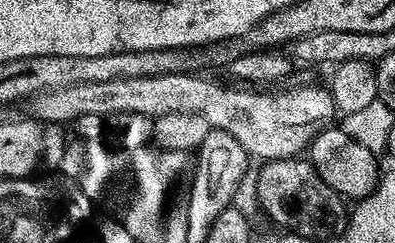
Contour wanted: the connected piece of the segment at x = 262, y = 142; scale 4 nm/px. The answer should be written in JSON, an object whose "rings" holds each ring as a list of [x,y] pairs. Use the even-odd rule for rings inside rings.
{"rings":[[[167,74],[166,76],[142,76],[141,78],[130,78],[120,80],[105,80],[99,84],[74,84],[66,88],[58,88],[57,90],[45,90],[43,94],[36,95],[35,98],[27,99],[26,106],[28,106],[27,113],[31,117],[36,118],[39,122],[55,122],[57,124],[75,123],[78,116],[98,116],[105,120],[112,117],[113,114],[141,114],[153,120],[166,116],[167,114],[177,114],[178,112],[190,112],[205,118],[211,124],[213,130],[221,130],[228,132],[230,136],[234,136],[234,140],[238,140],[238,144],[242,144],[242,148],[246,148],[246,152],[253,159],[260,158],[259,160],[271,160],[273,158],[294,158],[303,155],[308,147],[312,144],[312,137],[318,132],[327,130],[329,126],[333,125],[334,119],[337,117],[338,111],[335,102],[332,99],[331,92],[323,85],[320,86],[296,86],[293,90],[280,90],[284,88],[276,88],[271,92],[265,92],[260,88],[241,88],[239,85],[231,84],[232,86],[223,86],[220,82],[211,82],[210,79],[204,78],[208,76],[201,76],[200,74]]]}

